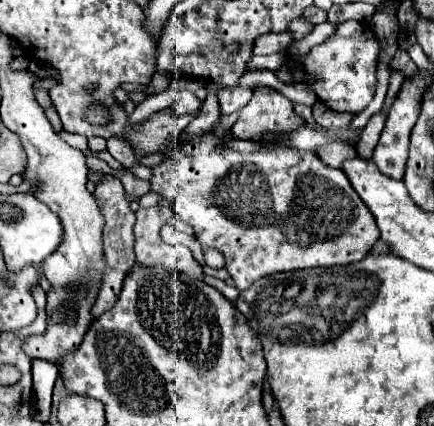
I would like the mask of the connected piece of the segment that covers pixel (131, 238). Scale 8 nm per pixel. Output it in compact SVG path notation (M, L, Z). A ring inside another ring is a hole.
M109 174L103 176L101 182L97 182L95 186L95 196L99 200L103 200L103 208L101 214L105 218L105 228L103 228L103 252L105 252L105 262L107 268L103 272L103 282L101 282L101 290L99 290L99 298L93 306L93 318L101 316L105 310L113 308L113 304L117 302L117 296L121 292L121 284L125 274L135 266L135 252L133 252L133 244L135 244L135 234L133 234L133 224L135 224L135 214L129 208L129 200L127 194L123 190L123 184L117 176Z

